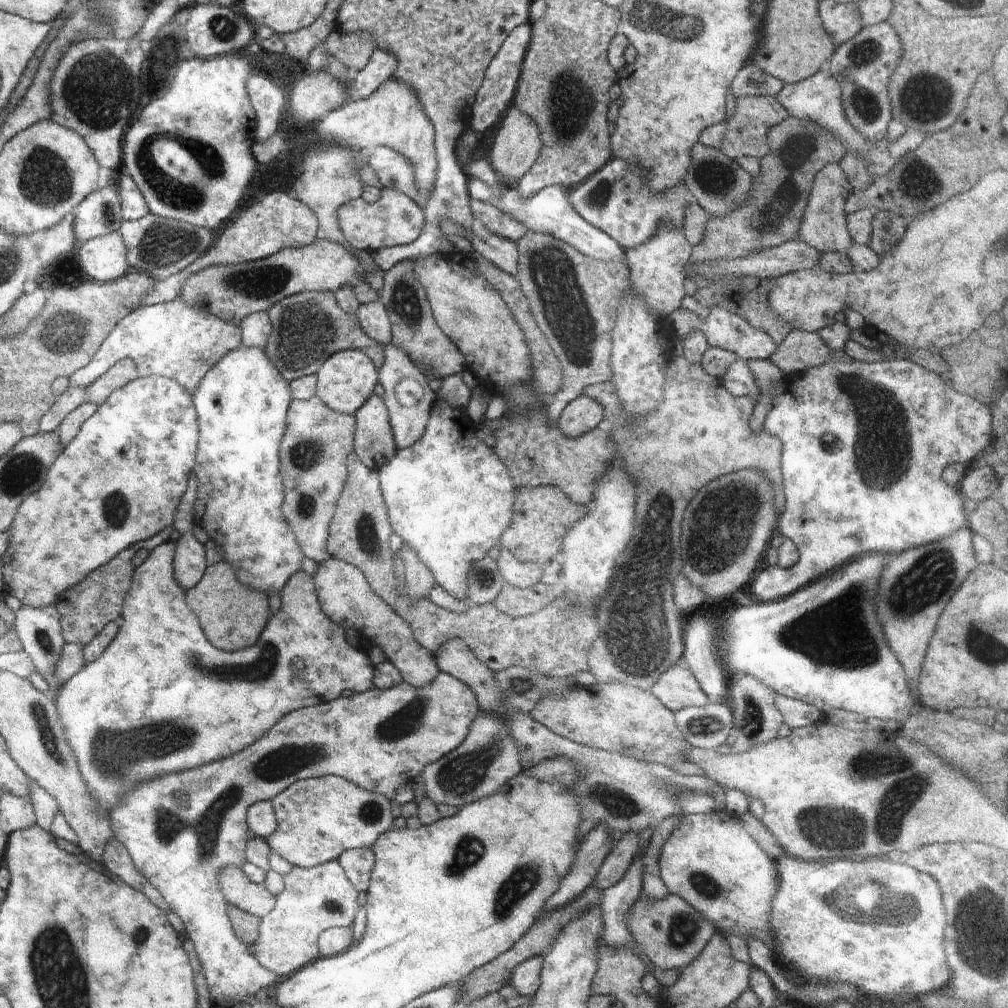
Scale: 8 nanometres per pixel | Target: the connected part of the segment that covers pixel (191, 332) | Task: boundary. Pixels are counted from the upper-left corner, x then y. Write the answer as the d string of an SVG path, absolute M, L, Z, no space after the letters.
M176 300L145 307L138 306L120 319L94 353L92 360L71 374L69 386L85 389L108 372L116 362L129 358L135 362L139 377L158 375L176 379L193 396L206 372L240 343L240 328L185 302Z

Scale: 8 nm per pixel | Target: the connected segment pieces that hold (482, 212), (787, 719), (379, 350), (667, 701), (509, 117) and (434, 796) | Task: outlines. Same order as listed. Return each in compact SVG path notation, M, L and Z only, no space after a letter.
M470 199L470 210L473 218L480 220L494 234L507 238L509 241L520 240L529 230L522 226L515 218L507 213L500 212L489 204Z
M777 694L777 703L783 722L790 728L807 727L824 719L824 714L814 705Z
M304 291L283 298L272 305L267 313L272 332L264 350L284 380L293 381L306 375L316 375L330 356L346 349L362 351L378 370L383 365L383 344L374 341L361 329L357 315L345 313L338 306L333 292Z
M672 666L663 672L651 691L673 713L684 707L705 707L710 703L692 672L682 666Z
M512 104L506 116L502 118L492 148L489 152L489 161L495 171L501 176L505 184L516 185L539 157L543 142L540 136L540 129L531 116L524 114L516 105Z
M479 712L470 725L467 737L442 759L427 764L420 774L426 795L437 805L452 805L458 810L467 804L494 794L524 770L516 743L503 737L501 718L494 713Z

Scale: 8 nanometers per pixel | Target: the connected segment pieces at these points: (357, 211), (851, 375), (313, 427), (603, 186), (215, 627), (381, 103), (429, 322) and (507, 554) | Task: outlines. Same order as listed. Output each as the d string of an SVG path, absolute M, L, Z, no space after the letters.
M382 188L380 200L374 204L362 198L351 200L337 214L346 240L354 248L370 253L386 247L405 247L413 243L426 226L424 211L410 197L394 189Z
M845 312L835 314L835 321L832 324L817 331L822 340L833 350L835 358L821 367L814 367L804 373L788 376L788 380L784 377L774 390L772 408L763 426L764 429L768 429L769 433L775 434L783 446L781 473L783 476L785 505L784 510L777 518L776 527L778 534L789 538L796 545L799 559L792 568L763 565L754 575L750 582L751 592L762 602L775 601L790 596L803 586L833 572L835 568L840 568L843 564L868 551L884 550L884 553L890 556L903 550L910 550L912 547L936 542L958 529L968 527L967 514L963 504L964 496L955 487L948 486L942 480L941 474L948 465L956 463L962 463L967 468L972 467L972 462L978 460L978 456L989 446L992 438L990 406L968 395L959 393L943 377L926 370L919 364L912 363L908 359L878 360L864 363L850 358L843 353L843 346L848 342L850 332L850 327L845 321Z
M316 395L305 401L290 401L285 433L279 448L284 487L282 514L302 553L317 564L331 557L327 549L329 528L347 479L347 458L353 451L354 435L355 415L330 410Z
M612 158L582 183L568 188L565 194L572 208L588 224L605 232L622 248L628 249L646 242L662 217L670 217L673 223L681 228L683 210L688 204L683 199L683 192L688 191L684 184L676 185L666 193L654 195L647 186L645 174L646 172L636 165Z
M224 560L207 567L200 584L186 594L186 602L196 612L198 622L212 646L223 651L239 651L254 646L272 615L267 594L244 586L236 578L235 570Z
M390 77L368 98L350 101L348 104L329 112L316 123L318 139L324 143L340 143L358 149L390 147L403 154L413 166L418 192L425 198L434 190L437 171L436 130L416 91L400 79Z
M414 258L393 264L383 278L378 300L386 307L391 325L391 342L402 347L424 374L432 373L444 380L466 369L464 357L456 345L440 330L434 320L424 287L415 277L411 265Z
M500 547L496 562L506 584L525 589L533 587L541 580L543 573L541 565L521 563L507 548Z

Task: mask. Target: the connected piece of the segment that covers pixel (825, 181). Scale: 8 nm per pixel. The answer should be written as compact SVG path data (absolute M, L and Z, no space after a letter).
M840 165L825 166L812 182L809 192L809 201L805 208L803 222L799 228L800 238L813 246L820 253L839 252L846 253L854 244L845 221L845 202L852 193L850 183Z

